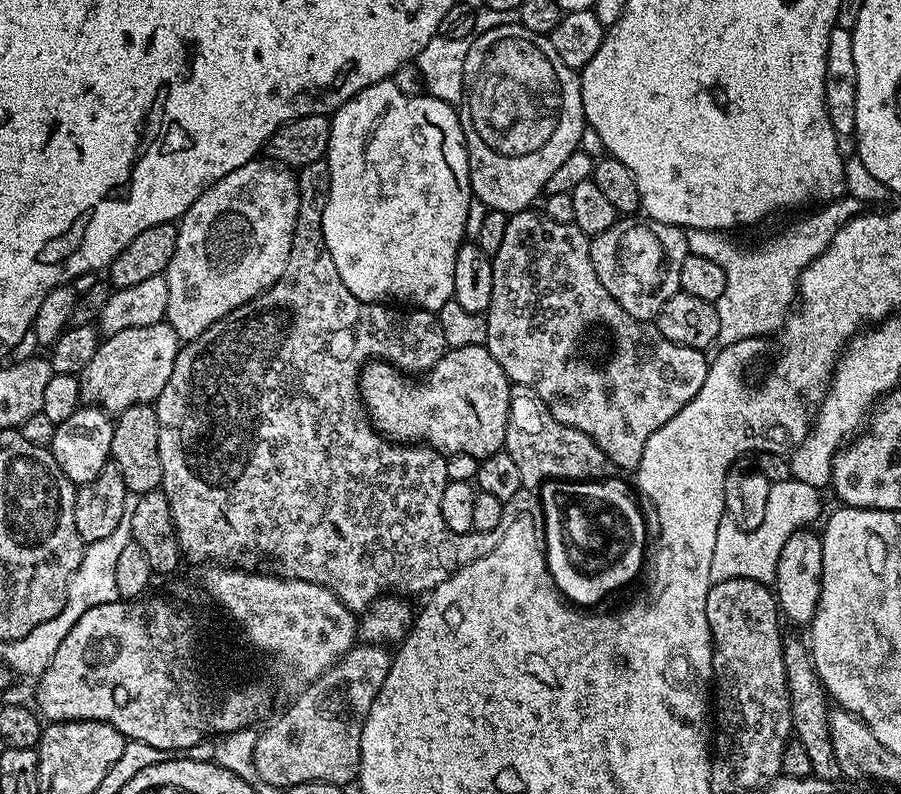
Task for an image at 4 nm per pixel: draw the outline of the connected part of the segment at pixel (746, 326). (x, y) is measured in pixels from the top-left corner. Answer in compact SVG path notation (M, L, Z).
M850 195L825 203L821 208L824 208L821 212L806 217L801 224L794 225L792 229L782 233L781 236L766 241L761 248L756 249L739 248L738 245L731 244L724 237L727 235L723 231L711 232L701 228L689 228L685 231L684 237L688 243L688 251L718 262L718 266L722 266L722 271L726 274L726 290L722 290L722 298L718 298L715 303L718 310L718 326L720 327L716 344L720 348L730 346L739 340L749 340L755 336L769 337L783 328L785 320L790 315L790 309L797 299L800 275L804 272L804 268L810 266L810 262L814 262L814 258L818 258L818 254L822 254L822 250L826 250L826 246L830 246L834 234L847 220L851 220L853 216L861 215L862 212L861 201Z

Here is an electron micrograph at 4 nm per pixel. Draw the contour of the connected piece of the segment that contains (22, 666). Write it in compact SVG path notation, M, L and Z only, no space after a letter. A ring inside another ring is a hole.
M125 519L118 522L116 529L107 538L87 544L82 554L82 562L78 562L78 570L74 570L74 574L68 580L66 606L62 606L62 610L54 614L50 622L42 622L34 626L34 630L30 630L30 634L26 634L21 640L14 640L3 645L3 663L7 664L15 675L17 672L20 676L32 676L31 678L41 676L50 666L58 646L62 646L62 638L70 634L74 622L78 622L78 618L82 618L86 610L94 606L109 604L118 598L118 585L114 578L114 570L116 570L119 556L122 555L122 549L130 542L131 535L130 522Z

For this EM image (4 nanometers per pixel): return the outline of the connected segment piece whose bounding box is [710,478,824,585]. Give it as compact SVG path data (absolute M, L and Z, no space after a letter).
M789 478L770 486L768 516L762 518L762 526L747 532L733 520L725 518L718 526L718 538L714 541L714 562L710 562L712 583L717 584L730 578L750 578L759 584L771 585L776 578L782 546L786 546L794 532L807 529L816 519L821 519L820 511L824 504L820 496L821 489Z

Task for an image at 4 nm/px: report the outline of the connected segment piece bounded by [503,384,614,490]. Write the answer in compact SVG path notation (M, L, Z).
M512 384L503 451L514 458L525 489L536 490L547 480L603 481L613 475L611 458L582 430L566 426L550 414L542 398L525 384Z

